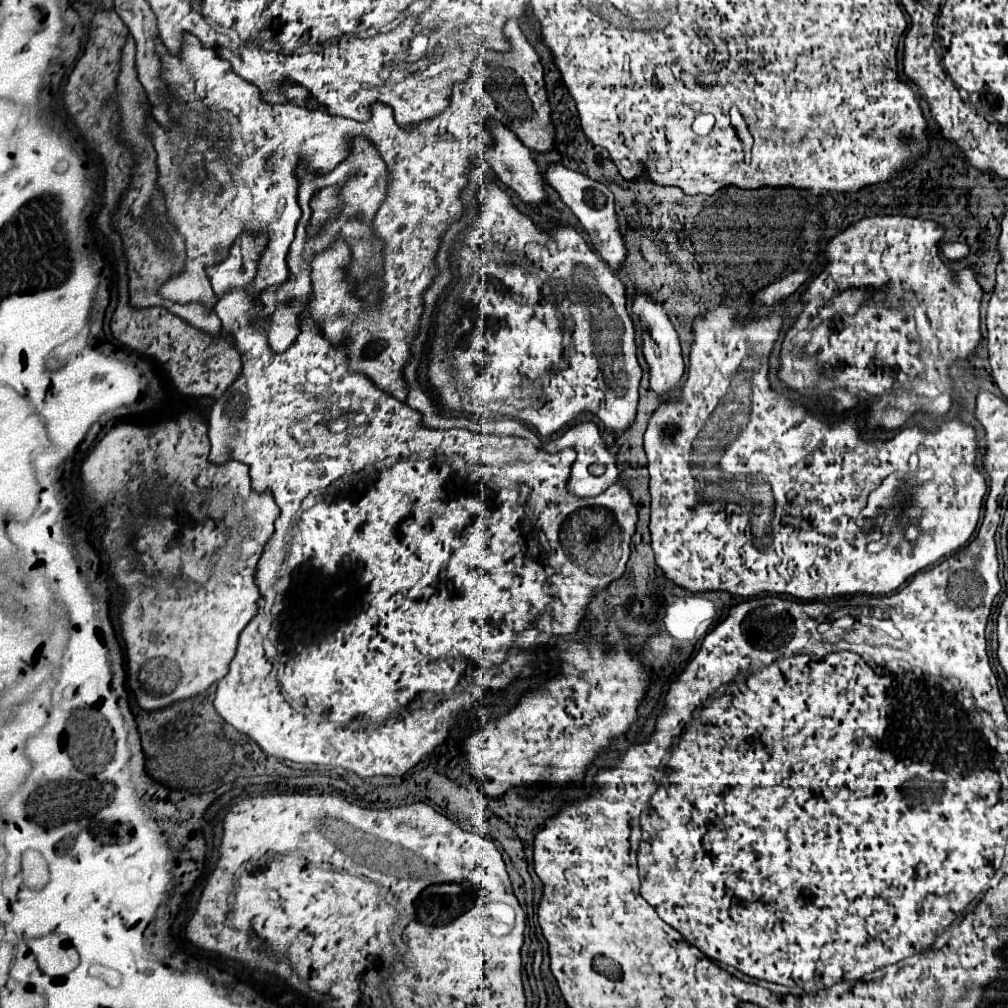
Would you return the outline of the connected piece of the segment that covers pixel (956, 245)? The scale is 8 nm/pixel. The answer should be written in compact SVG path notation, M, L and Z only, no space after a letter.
M948 241L948 243L940 243L940 249L944 253L946 259L950 261L960 261L964 257L968 257L970 253L970 245L964 241Z

